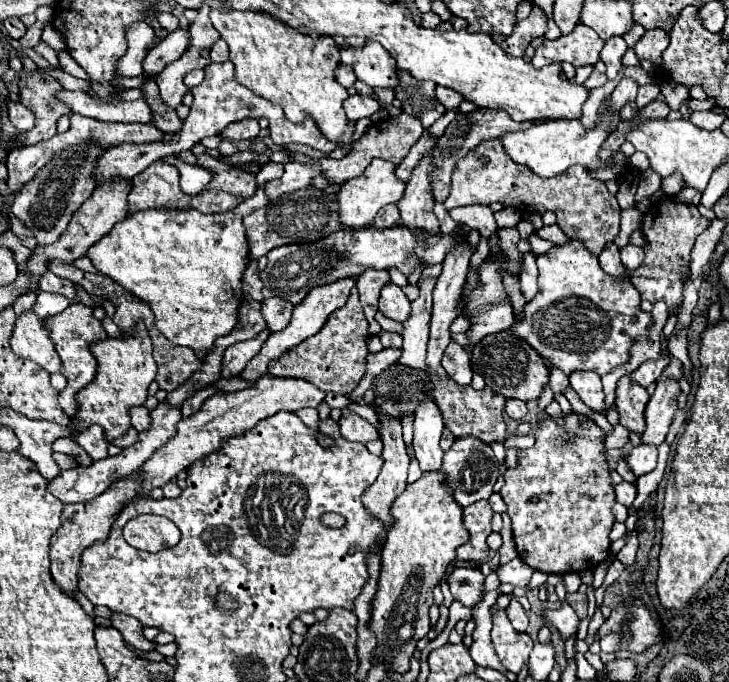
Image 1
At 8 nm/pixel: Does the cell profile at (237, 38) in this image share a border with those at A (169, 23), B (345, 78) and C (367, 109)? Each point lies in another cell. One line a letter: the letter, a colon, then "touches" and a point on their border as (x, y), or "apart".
A: apart
B: touches (337, 80)
C: touches (345, 112)

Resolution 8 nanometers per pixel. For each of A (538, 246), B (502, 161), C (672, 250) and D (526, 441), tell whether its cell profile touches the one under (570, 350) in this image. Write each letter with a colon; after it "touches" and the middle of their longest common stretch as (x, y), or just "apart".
A: touches (546, 251)
B: touches (584, 244)
C: touches (633, 286)
D: apart

